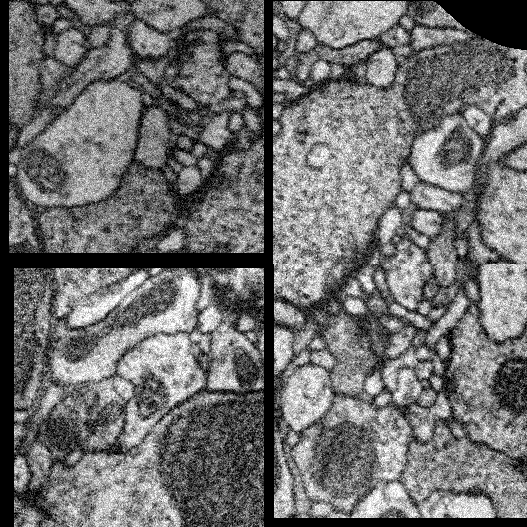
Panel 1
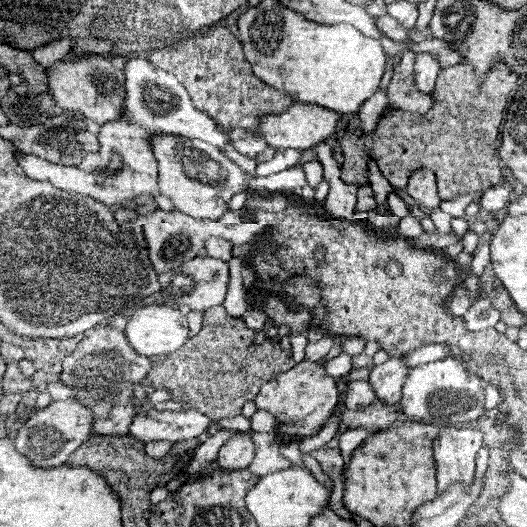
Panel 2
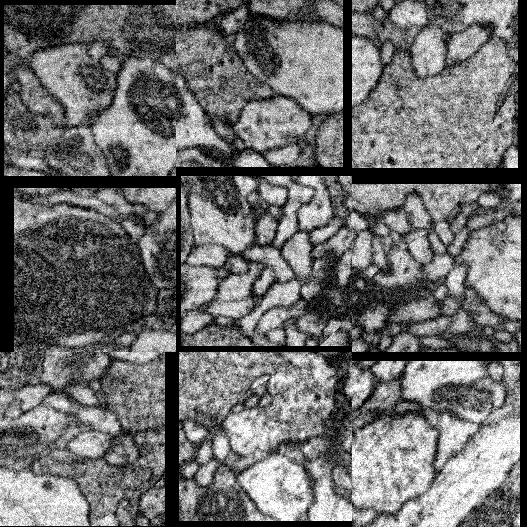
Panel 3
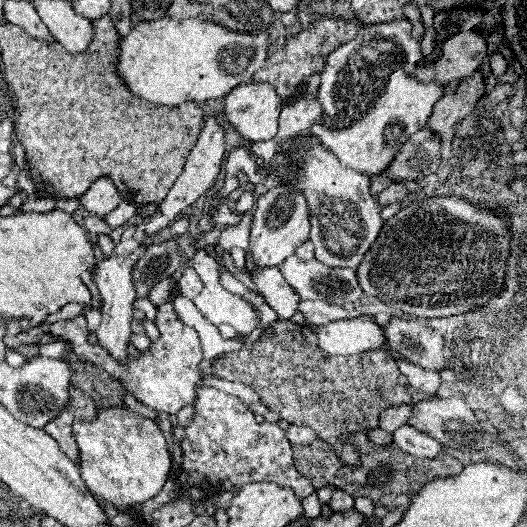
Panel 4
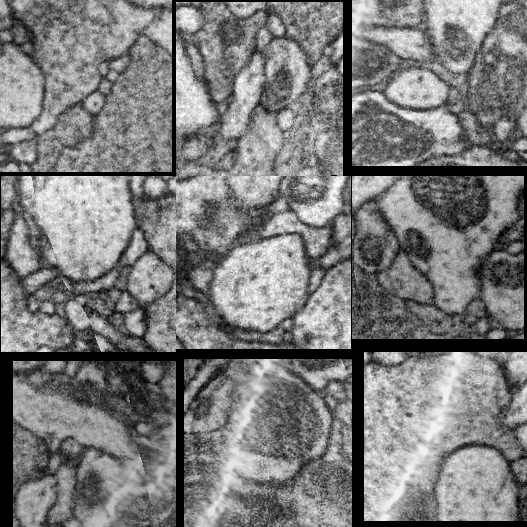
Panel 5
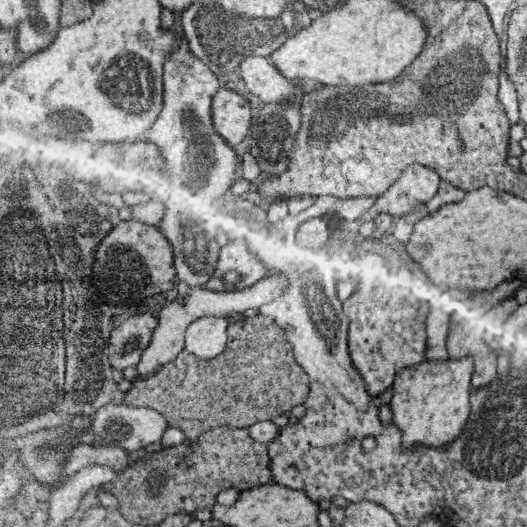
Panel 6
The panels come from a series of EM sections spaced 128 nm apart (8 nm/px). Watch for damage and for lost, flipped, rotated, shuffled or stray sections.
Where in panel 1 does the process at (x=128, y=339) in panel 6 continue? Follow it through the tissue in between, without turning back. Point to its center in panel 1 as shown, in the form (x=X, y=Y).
(x=358, y=444)

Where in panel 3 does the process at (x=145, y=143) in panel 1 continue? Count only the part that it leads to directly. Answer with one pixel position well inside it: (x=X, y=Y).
(x=265, y=126)

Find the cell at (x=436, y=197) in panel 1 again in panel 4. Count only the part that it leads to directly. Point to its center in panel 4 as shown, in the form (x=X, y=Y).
(x=112, y=276)

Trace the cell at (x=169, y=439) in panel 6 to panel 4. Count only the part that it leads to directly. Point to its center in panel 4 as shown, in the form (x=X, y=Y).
(x=396, y=417)

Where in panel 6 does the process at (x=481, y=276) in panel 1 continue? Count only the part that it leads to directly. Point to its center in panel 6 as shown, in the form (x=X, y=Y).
(x=268, y=514)

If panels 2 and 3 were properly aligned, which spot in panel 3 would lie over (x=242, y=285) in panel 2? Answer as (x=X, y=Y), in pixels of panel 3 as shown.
(x=225, y=292)

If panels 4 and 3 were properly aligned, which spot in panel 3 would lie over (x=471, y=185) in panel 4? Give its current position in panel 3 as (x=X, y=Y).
(x=49, y=201)

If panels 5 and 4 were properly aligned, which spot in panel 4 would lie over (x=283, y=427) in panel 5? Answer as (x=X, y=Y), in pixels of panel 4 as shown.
(x=418, y=252)

